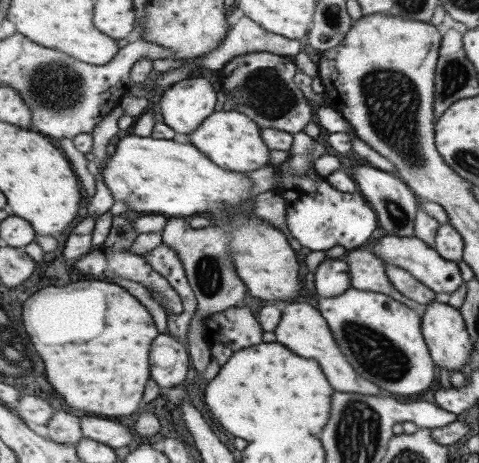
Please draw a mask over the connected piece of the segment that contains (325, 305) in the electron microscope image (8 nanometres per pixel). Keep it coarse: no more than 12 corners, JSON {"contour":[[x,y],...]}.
{"contour":[[353,287],[317,305],[348,362],[420,394],[437,364],[423,318]]}

